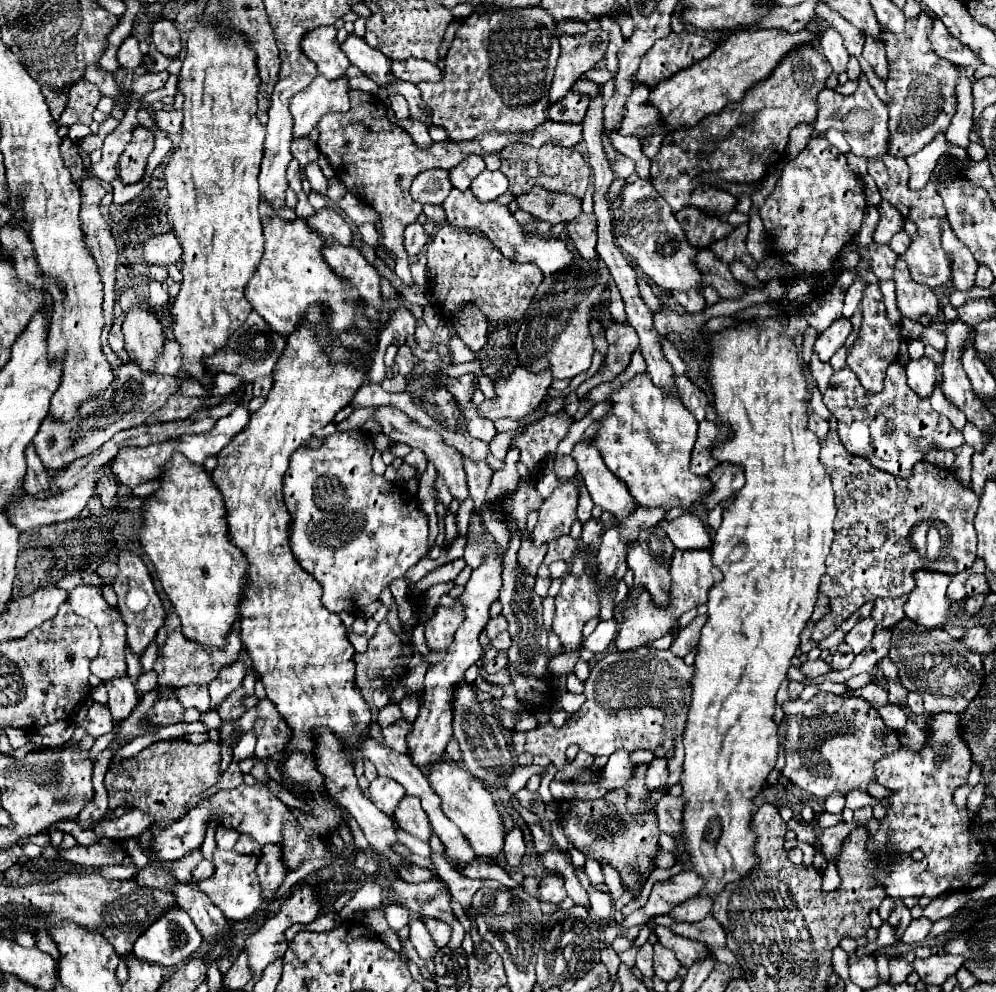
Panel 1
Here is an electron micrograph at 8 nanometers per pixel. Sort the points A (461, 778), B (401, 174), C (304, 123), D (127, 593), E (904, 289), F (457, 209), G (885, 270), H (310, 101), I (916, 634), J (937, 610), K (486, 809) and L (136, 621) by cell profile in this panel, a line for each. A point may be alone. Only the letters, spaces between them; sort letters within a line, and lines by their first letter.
A K
B
C H
D L
E
F
G
I
J

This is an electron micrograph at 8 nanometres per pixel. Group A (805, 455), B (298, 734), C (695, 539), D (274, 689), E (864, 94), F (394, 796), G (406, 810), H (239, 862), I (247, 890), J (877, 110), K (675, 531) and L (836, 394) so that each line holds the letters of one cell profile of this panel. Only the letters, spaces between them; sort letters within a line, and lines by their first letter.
A
B D
C K
E J
F
G
H I
L

